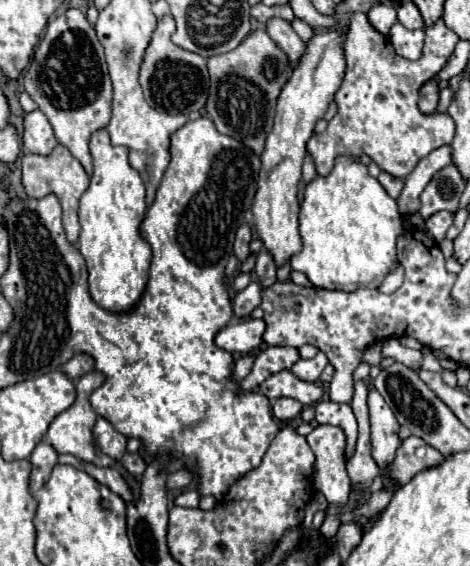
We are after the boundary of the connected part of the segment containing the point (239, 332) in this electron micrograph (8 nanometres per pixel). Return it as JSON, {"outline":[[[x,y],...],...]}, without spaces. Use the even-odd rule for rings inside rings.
{"outline":[[[241,320],[231,322],[215,336],[215,344],[227,352],[249,354],[251,350],[261,346],[261,336],[265,332],[263,320]]]}

